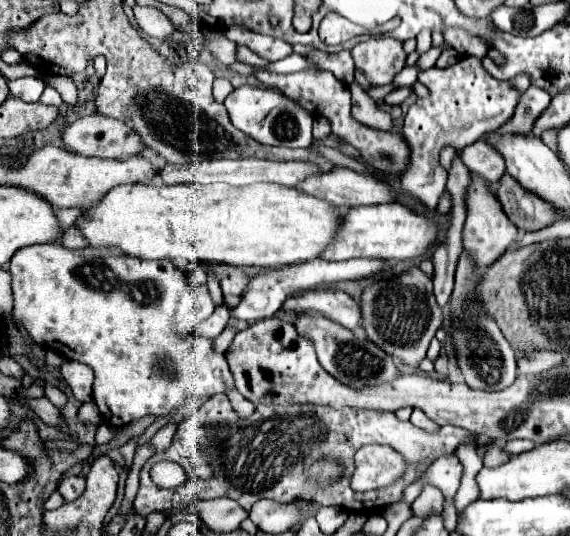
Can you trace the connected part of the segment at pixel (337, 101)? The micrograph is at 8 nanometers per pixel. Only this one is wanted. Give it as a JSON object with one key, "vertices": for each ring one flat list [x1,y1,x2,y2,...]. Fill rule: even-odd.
{"vertices":[[302,70,302,72,294,72,294,74,258,72,256,78,266,88,276,88,276,90,284,92,290,100,296,100,302,108,308,108,308,112,317,110,318,114,322,114,330,122,332,134,336,134,338,138,342,138,348,144,352,144,354,148,358,148,360,154,364,156,364,162,370,164,372,168,384,172,384,174,398,174,398,176,404,172,406,162,408,162,408,154,410,154,404,138,400,134,374,130,370,126,356,122,352,118,352,112,350,112,350,108,352,108,350,88,346,84,342,84,340,80,336,80,336,76,332,72,326,72,326,70]]}

